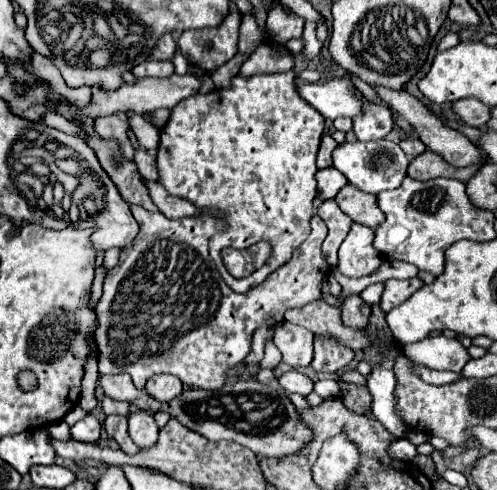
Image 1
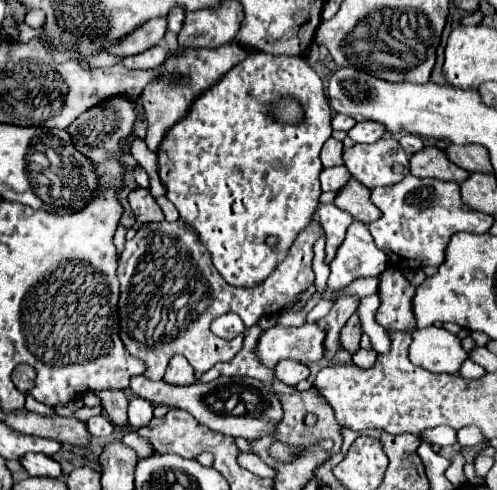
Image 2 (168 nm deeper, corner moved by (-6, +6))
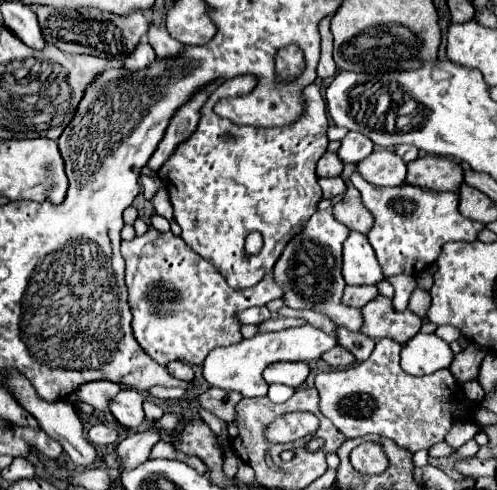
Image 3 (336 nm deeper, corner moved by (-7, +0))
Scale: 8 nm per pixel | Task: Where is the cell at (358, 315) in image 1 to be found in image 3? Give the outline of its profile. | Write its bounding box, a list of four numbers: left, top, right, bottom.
[323,346,355,368]

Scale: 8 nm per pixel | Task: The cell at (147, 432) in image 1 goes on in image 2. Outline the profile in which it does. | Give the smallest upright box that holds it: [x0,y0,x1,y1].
[128,398,152,428]

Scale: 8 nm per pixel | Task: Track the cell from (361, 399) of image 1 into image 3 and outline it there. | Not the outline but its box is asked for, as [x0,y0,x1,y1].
[315,338,473,452]

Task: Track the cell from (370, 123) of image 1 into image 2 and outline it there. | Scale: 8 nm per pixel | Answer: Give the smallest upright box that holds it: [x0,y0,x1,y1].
[350,122,386,144]

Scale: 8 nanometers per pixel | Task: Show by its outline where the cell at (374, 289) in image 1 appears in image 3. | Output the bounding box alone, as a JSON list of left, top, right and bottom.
[275,210,363,332]

